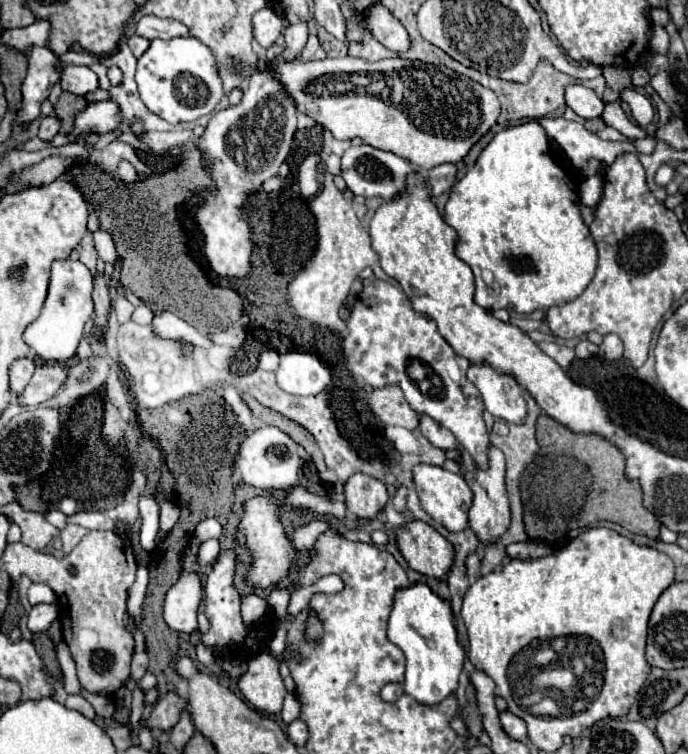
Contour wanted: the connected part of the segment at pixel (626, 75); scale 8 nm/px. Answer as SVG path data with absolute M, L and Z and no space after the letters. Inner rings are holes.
M604 67L604 69L602 69L602 75L604 75L604 79L606 79L604 103L616 101L622 87L632 87L630 73L632 73L632 69L622 69L622 67Z

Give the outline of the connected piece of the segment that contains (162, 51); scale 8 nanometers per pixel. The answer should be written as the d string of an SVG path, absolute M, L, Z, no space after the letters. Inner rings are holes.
M196 37L150 41L150 49L138 59L136 83L144 105L172 125L210 115L224 97L218 61L212 49Z

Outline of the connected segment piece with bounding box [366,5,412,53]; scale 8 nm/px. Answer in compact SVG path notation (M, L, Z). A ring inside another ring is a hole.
M378 5L370 15L366 15L366 27L370 27L370 33L390 51L404 53L410 49L410 35L404 29L404 25L394 19L394 15L384 7Z

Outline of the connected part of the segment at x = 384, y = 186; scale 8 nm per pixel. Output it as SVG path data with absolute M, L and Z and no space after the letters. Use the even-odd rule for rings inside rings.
M364 143L358 147L346 149L342 155L342 177L348 185L348 189L354 195L362 195L362 197L392 199L394 195L400 195L404 191L404 177L410 171L414 171L410 161L406 161L394 153L388 153L388 151L374 149L374 147L364 145Z

